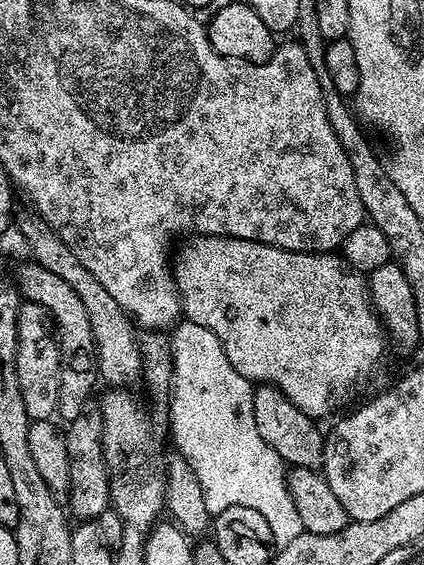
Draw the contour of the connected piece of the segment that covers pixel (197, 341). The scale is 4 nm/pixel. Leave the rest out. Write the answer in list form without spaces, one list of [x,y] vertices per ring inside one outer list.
[[[180,320],[175,323],[174,329],[171,331],[170,341],[172,344],[172,385],[170,387],[170,399],[172,398],[172,434],[176,437],[175,449],[181,456],[188,460],[188,466],[191,470],[196,471],[198,480],[202,484],[202,492],[206,496],[208,510],[219,512],[231,506],[241,506],[242,508],[254,508],[254,512],[262,512],[262,516],[266,516],[266,524],[270,524],[273,543],[281,548],[300,533],[304,532],[305,528],[302,520],[298,520],[298,508],[294,506],[294,500],[288,491],[286,463],[280,459],[278,452],[274,452],[274,448],[270,448],[270,444],[266,444],[266,440],[262,440],[262,436],[258,436],[258,428],[254,428],[253,383],[243,378],[234,368],[234,364],[230,364],[230,360],[224,351],[224,345],[218,340],[218,336],[214,336],[214,332],[210,332],[210,328],[202,328],[202,324]]]

